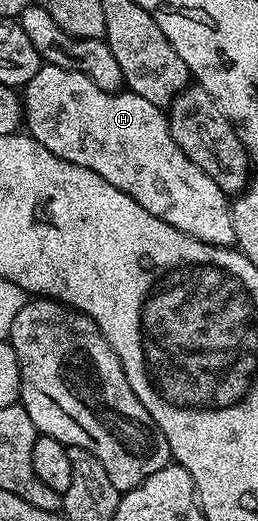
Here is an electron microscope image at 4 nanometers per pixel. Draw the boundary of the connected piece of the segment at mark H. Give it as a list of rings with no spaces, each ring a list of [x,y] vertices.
[[[41,63],[38,74],[22,88],[22,108],[26,113],[26,128],[50,154],[60,156],[66,162],[94,170],[110,186],[118,186],[122,194],[130,194],[142,210],[150,210],[154,218],[162,218],[174,230],[182,230],[190,238],[198,238],[207,244],[226,248],[236,243],[232,206],[229,197],[174,142],[168,129],[168,117],[165,109],[154,102],[146,102],[138,94],[127,90],[107,92],[81,72],[71,72],[62,66]]]

